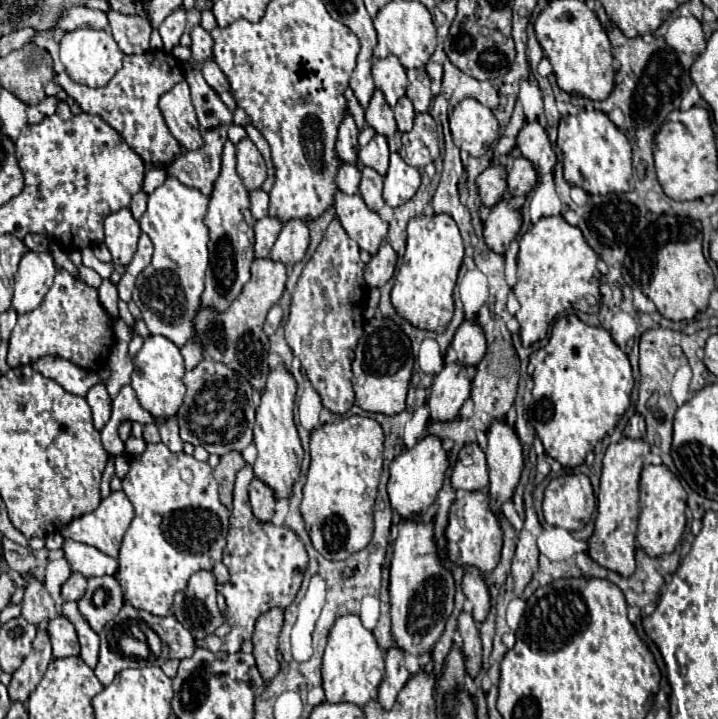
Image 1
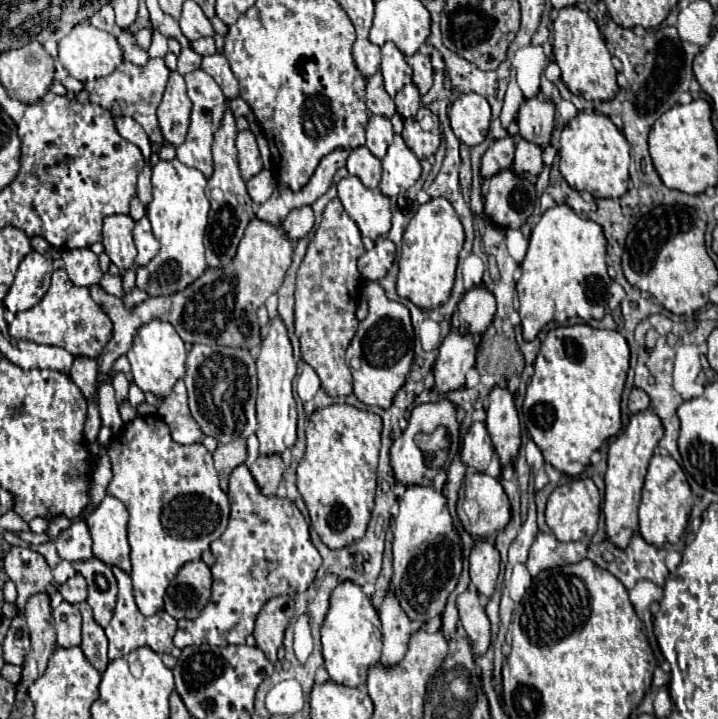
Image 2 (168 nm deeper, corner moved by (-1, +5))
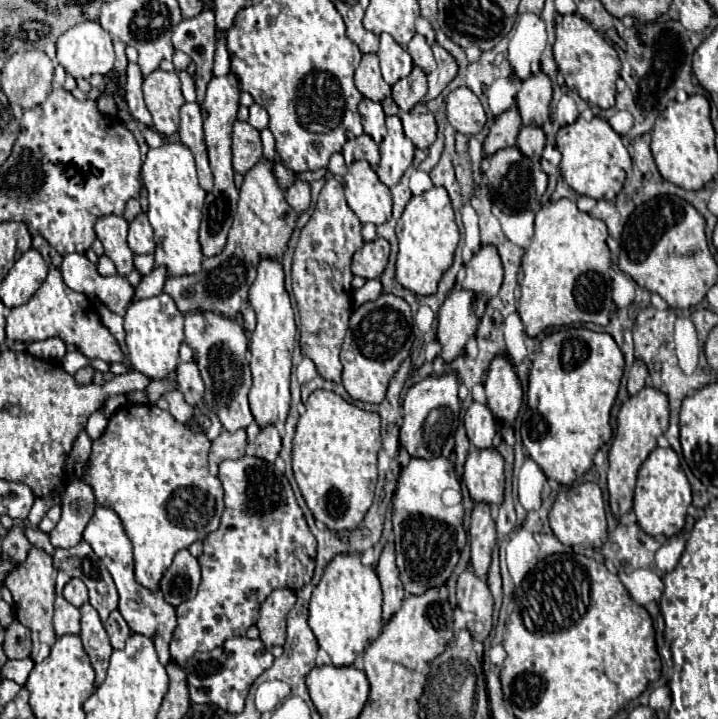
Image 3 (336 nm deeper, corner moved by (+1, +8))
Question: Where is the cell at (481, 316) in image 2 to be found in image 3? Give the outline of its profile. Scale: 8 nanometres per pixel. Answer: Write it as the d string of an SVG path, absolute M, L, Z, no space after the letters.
M482 245L466 263L466 279L462 289L474 291L480 299L490 301L502 285L502 261L494 245Z

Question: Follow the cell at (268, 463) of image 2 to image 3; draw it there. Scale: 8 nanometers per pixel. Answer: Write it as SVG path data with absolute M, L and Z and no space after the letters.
M274 425L260 429L256 437L256 457L266 459L268 463L274 463L274 459L280 453L280 435Z

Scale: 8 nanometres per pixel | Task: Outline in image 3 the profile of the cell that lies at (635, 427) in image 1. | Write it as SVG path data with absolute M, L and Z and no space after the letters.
M636 359L634 365L630 367L630 373L628 373L628 393L636 395L646 385L646 377L648 377L646 363L642 363L640 359Z

